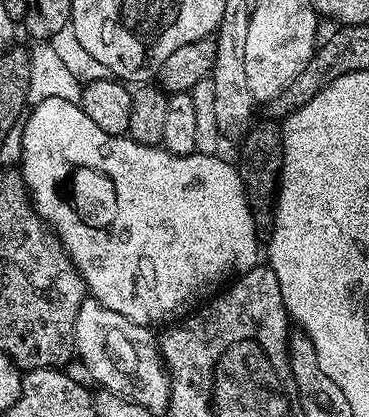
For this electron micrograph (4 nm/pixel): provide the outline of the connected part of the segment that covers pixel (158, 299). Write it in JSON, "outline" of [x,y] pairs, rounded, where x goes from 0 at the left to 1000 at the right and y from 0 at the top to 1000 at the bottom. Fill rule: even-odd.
{"outline":[[[133,235],[92,249],[65,283],[51,412],[68,434],[70,453],[79,456],[79,477],[89,487],[92,506],[125,542],[152,559],[176,607],[195,621],[198,638],[230,671],[238,710],[255,712],[268,727],[279,727],[279,736],[301,746],[322,746],[322,755],[344,755],[344,765],[355,765],[355,775],[369,779],[455,784],[509,760],[547,724],[575,715],[612,679],[629,676],[702,633],[696,547],[686,532],[680,496],[669,487],[669,468],[650,417],[640,403],[621,405],[618,391],[596,386],[593,379],[596,374],[572,367],[531,362],[507,372],[474,372],[455,367],[442,353],[366,343],[344,324],[322,329],[290,324],[290,314],[276,314],[266,300],[247,295],[247,285],[236,285],[236,276],[211,245]]]}

